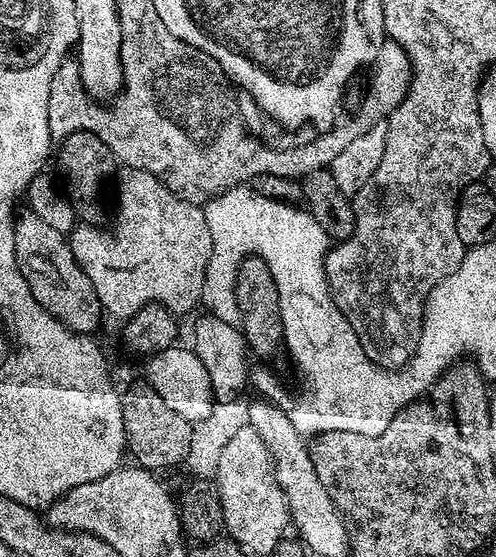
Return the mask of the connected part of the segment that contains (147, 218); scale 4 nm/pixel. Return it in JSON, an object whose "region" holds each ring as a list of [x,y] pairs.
{"region":[[[123,169],[117,175],[118,215],[114,218],[114,230],[101,230],[98,224],[78,224],[68,237],[76,264],[92,280],[92,288],[100,300],[103,311],[119,320],[131,318],[140,308],[159,302],[183,316],[202,300],[204,276],[208,272],[208,260],[212,256],[212,232],[208,232],[208,220],[201,205],[184,200],[165,186],[152,172]]]}

